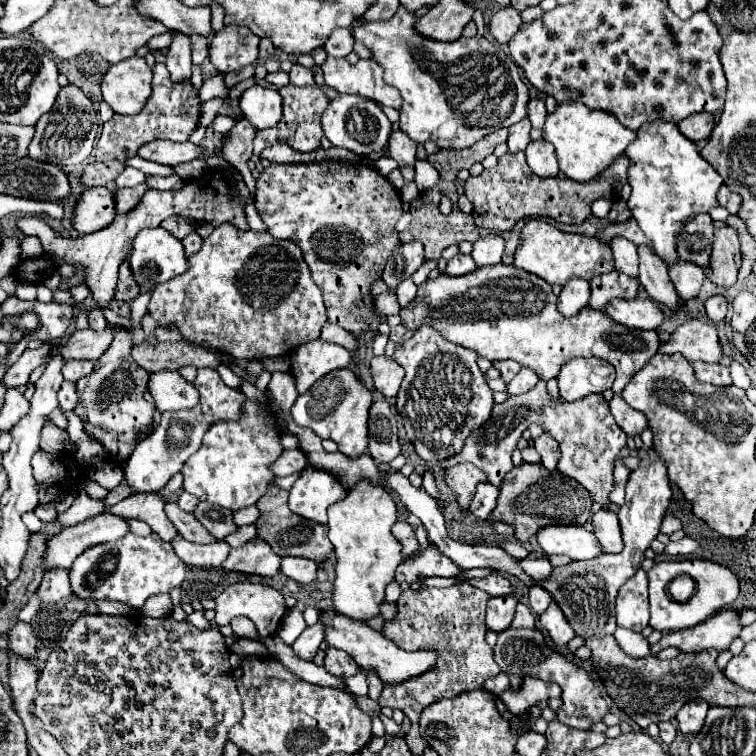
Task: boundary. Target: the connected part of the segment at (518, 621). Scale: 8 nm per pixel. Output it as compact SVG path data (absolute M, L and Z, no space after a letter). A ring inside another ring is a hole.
M518 603L518 607L516 607L516 617L514 617L512 625L514 625L514 627L534 627L534 623L536 623L536 617L534 617L534 613L530 611L530 607L524 605L524 603Z

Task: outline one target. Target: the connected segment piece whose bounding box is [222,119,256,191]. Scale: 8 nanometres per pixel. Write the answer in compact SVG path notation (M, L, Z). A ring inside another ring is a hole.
M246 119L236 121L236 127L230 131L230 137L224 139L224 149L222 149L224 159L242 173L246 187L252 191L256 181L248 169L248 159L252 157L254 135L256 135L256 129L252 129L252 125Z

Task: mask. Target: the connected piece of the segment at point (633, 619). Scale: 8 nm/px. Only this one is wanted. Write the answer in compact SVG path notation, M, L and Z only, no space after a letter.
M638 569L636 575L618 591L616 617L620 627L636 633L642 633L648 625L648 577L644 569Z

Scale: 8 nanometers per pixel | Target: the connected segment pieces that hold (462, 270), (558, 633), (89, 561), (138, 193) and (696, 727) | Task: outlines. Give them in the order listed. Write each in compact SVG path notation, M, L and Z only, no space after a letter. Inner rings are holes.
M458 253L456 257L452 257L444 269L446 275L452 275L452 277L460 277L460 275L466 275L466 273L472 273L476 269L474 261L470 255L462 255Z
M556 601L550 603L550 607L540 615L540 623L544 629L548 629L552 641L556 645L566 645L574 637L574 629L568 625L562 609L556 605Z
M126 533L120 541L86 549L70 567L70 585L72 591L84 599L120 601L138 609L148 597L170 593L184 581L184 575L186 565L170 543L162 541L156 533L150 533L148 537Z
M140 183L140 185L132 187L132 189L114 189L116 213L128 213L128 211L132 211L140 203L142 195L146 193L146 189L148 189L146 183Z
M694 699L694 701L688 701L686 705L682 705L682 709L676 715L678 729L682 733L696 735L702 729L702 725L704 725L704 717L706 717L708 707L710 705L706 701L702 701L702 699Z

